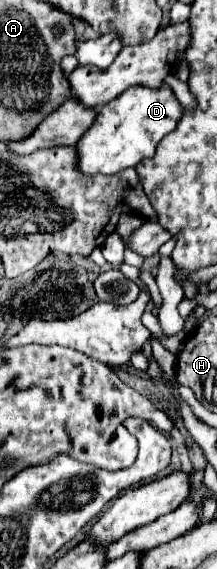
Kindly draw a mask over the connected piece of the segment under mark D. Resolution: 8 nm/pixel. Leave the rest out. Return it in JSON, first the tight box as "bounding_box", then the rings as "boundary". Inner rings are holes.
{"bounding_box":[76,85,182,175],"boundary":[[[162,85],[160,89],[126,89],[122,97],[116,97],[96,111],[94,123],[76,143],[76,169],[82,175],[116,175],[134,167],[138,161],[154,155],[160,139],[176,129],[180,117],[182,105],[168,85]]]}

